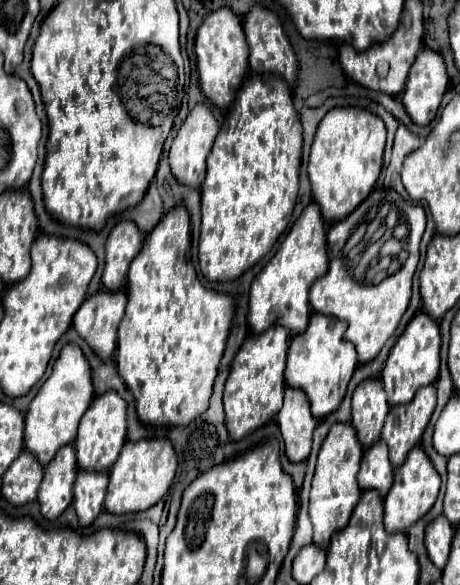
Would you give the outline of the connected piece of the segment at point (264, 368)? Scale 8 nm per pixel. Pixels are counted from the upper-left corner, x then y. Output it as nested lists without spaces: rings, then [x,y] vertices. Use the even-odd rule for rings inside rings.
[[[273,326],[259,336],[249,336],[241,350],[237,352],[231,372],[225,384],[225,416],[227,416],[227,430],[233,442],[239,442],[247,434],[261,428],[273,416],[279,414],[283,406],[283,392],[285,392],[285,360],[289,348],[291,334],[283,326]]]

